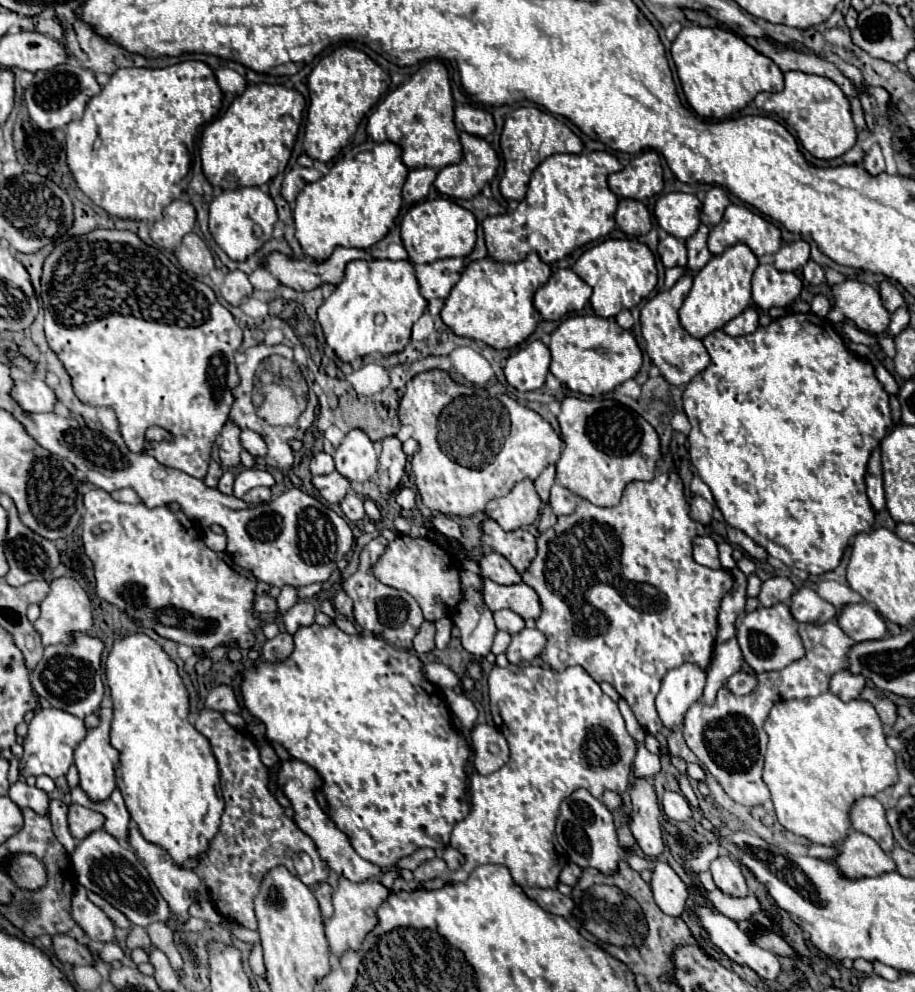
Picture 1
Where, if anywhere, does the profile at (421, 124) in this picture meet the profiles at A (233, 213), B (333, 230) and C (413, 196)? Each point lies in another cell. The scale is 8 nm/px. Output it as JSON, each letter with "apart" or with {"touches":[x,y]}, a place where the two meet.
{"A":"apart","B":{"touches":[397,145]},"C":{"touches":[424,166]}}

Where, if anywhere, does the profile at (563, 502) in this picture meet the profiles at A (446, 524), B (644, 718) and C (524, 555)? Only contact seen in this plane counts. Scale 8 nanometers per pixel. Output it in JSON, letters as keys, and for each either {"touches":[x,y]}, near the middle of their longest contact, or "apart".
{"A":"apart","B":{"touches":[570,513]},"C":"apart"}

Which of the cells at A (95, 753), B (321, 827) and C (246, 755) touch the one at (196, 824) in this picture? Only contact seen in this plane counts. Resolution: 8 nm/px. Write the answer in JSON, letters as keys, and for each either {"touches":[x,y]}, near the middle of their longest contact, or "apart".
{"A":{"touches":[113,746]},"B":"apart","C":{"touches":[218,788]}}

